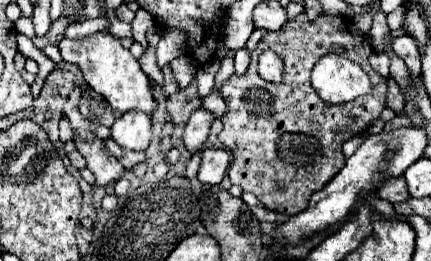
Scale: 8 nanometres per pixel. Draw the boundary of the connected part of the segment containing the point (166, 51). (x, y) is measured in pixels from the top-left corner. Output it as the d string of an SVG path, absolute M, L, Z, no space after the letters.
M168 28L168 30L162 34L160 44L158 44L158 48L156 48L158 68L164 68L170 60L174 60L176 56L184 54L184 48L186 48L184 34L182 34L182 32L176 32L176 28Z

